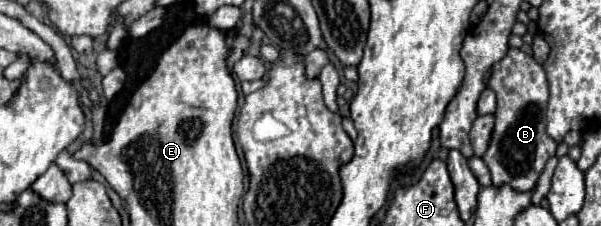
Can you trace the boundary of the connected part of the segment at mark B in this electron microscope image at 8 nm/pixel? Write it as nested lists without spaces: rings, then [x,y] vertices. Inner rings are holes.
[[[510,48],[508,54],[492,66],[488,86],[496,92],[498,108],[494,112],[494,132],[482,158],[490,168],[492,184],[510,184],[518,192],[528,192],[536,186],[546,162],[556,152],[556,142],[546,134],[548,82],[544,68],[530,54]]]

